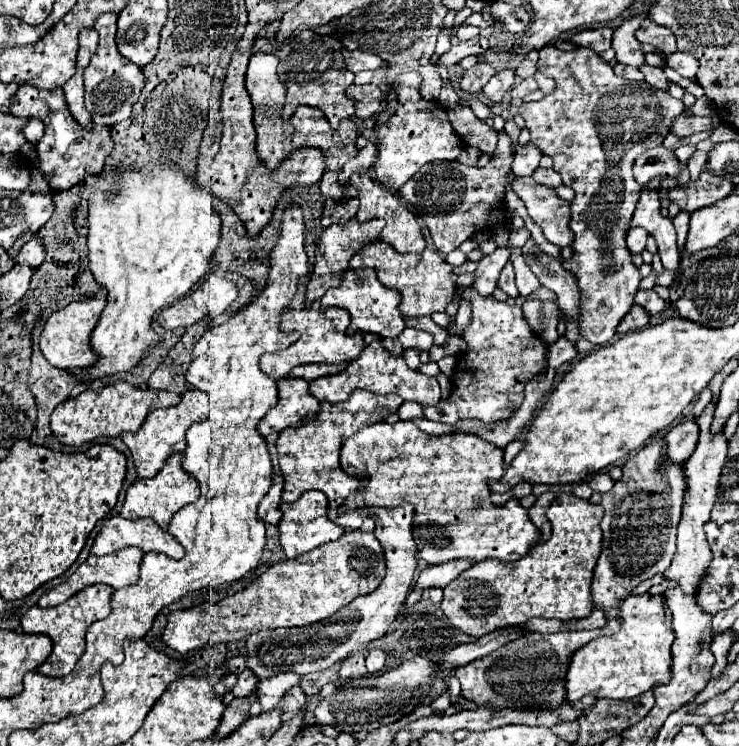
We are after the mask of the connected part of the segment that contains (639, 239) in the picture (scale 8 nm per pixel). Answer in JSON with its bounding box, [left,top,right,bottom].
[627,229,647,255]

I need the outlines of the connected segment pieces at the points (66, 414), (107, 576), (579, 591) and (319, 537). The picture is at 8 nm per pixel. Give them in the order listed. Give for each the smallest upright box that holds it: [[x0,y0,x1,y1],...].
[[51,381,179,447],[39,547,143,607],[441,493,603,637],[279,491,345,557]]

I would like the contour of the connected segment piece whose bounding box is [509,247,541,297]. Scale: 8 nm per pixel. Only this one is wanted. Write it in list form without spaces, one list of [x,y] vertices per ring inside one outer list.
[[[515,247],[511,249],[511,259],[509,259],[515,267],[515,277],[517,277],[517,289],[523,297],[527,297],[529,293],[533,293],[535,289],[541,287],[539,279],[533,275],[533,271],[529,269],[529,265],[525,263],[525,259],[521,257],[521,249]]]

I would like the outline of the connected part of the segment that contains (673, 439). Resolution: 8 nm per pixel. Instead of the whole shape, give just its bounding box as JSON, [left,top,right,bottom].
[665,421,699,463]

